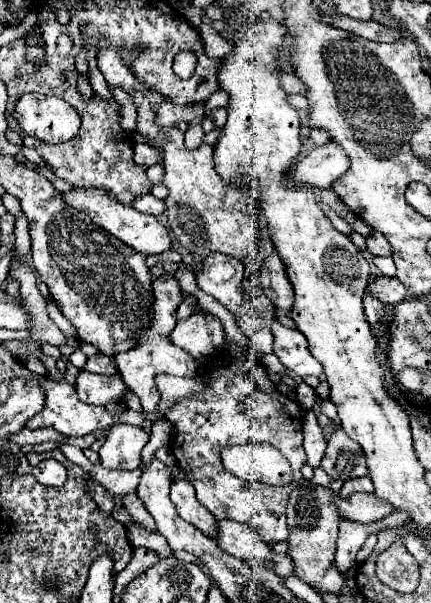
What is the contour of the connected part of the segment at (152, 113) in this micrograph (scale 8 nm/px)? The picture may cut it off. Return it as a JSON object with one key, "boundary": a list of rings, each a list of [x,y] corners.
{"boundary":[[[100,50],[98,68],[110,86],[122,86],[134,98],[134,104],[138,106],[138,132],[146,136],[148,144],[164,150],[164,186],[170,190],[166,198],[168,224],[178,244],[186,248],[192,256],[196,256],[200,264],[210,252],[254,262],[258,256],[260,238],[256,206],[254,200],[248,196],[250,190],[232,190],[230,186],[222,184],[222,178],[212,166],[212,146],[202,144],[200,148],[188,150],[184,144],[184,132],[156,126],[156,110],[164,96],[148,90],[148,86],[144,86],[132,74],[132,70],[128,70],[128,66],[124,66],[124,60],[120,60],[120,54],[116,54],[116,50]]]}

